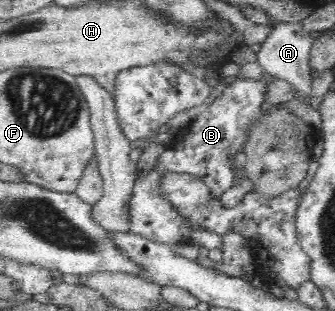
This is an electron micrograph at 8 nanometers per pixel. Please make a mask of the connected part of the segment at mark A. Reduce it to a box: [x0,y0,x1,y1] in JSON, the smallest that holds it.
[258,21,315,103]

